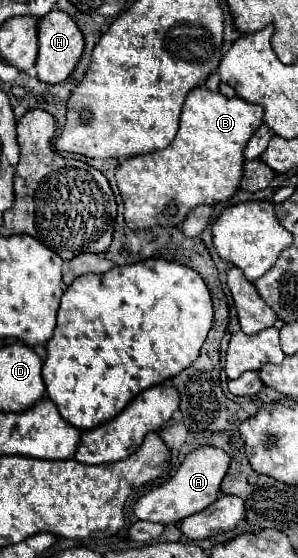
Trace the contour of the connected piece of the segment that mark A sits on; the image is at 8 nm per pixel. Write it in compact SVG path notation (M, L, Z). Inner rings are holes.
M199 447L199 449L191 451L183 459L177 473L165 485L149 491L135 503L135 507L133 507L135 517L141 521L169 525L169 523L179 523L185 517L203 511L217 499L219 485L229 469L229 463L231 463L231 457L225 451L215 449L215 447Z

